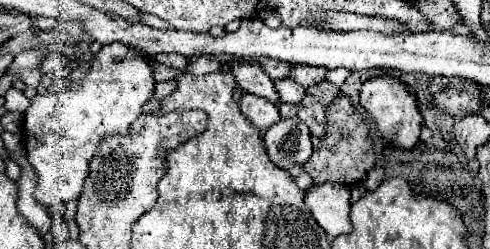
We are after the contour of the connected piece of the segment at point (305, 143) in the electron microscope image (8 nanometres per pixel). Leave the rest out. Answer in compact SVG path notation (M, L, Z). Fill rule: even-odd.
M281 119L279 123L273 123L265 131L263 141L271 161L287 171L301 167L313 151L311 133L299 119Z

